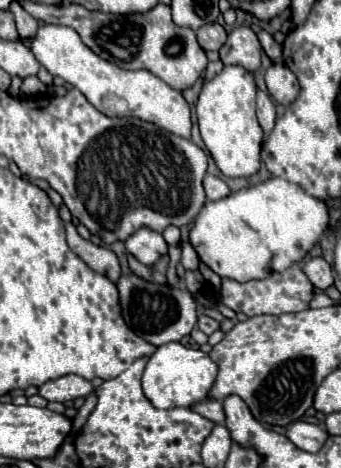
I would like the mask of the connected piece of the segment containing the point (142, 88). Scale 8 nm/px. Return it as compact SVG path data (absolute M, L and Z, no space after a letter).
M46 24L38 28L36 38L32 40L32 54L36 60L52 74L60 76L74 88L78 88L94 108L98 108L106 116L136 116L140 120L158 124L160 128L190 140L192 136L192 114L190 106L184 100L182 92L162 84L158 76L146 70L122 70L116 64L110 64L96 56L80 36L68 26L52 26Z

